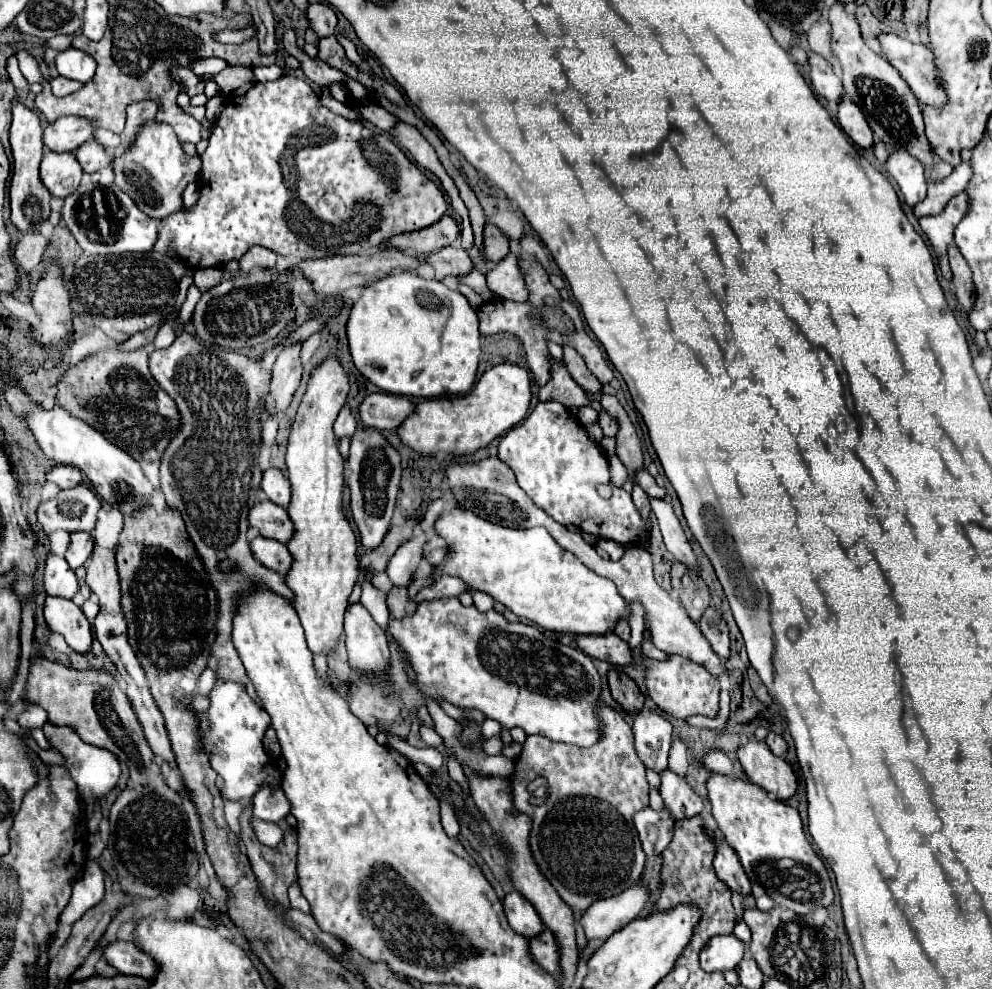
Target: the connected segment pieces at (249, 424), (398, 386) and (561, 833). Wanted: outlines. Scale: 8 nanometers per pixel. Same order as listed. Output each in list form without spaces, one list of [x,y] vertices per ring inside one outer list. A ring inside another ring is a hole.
[[[183,332],[167,350],[155,350],[149,356],[149,370],[153,374],[153,378],[159,382],[159,386],[163,390],[167,390],[167,394],[171,394],[171,398],[175,400],[179,412],[181,412],[181,430],[179,434],[171,440],[169,448],[163,454],[161,460],[161,490],[167,498],[167,504],[177,508],[183,514],[183,520],[187,524],[189,536],[195,542],[207,572],[211,576],[211,584],[215,586],[217,594],[219,594],[219,620],[215,624],[217,628],[217,640],[213,644],[213,656],[219,658],[219,668],[215,670],[215,674],[219,678],[229,678],[235,682],[243,682],[245,680],[245,670],[243,664],[237,656],[237,650],[233,648],[231,642],[231,620],[233,620],[233,610],[235,610],[235,598],[237,594],[245,592],[247,586],[253,582],[265,584],[267,588],[273,588],[279,594],[287,594],[287,586],[283,586],[283,580],[279,576],[269,574],[267,568],[251,562],[251,558],[243,558],[241,564],[235,566],[233,572],[233,564],[231,564],[231,550],[239,548],[243,550],[241,554],[245,556],[245,534],[247,534],[247,512],[251,510],[253,502],[255,502],[255,492],[261,484],[261,472],[259,472],[259,446],[261,446],[261,436],[259,436],[259,422],[261,422],[261,412],[263,412],[263,394],[267,394],[269,390],[269,380],[271,374],[267,370],[261,368],[261,362],[257,360],[249,360],[241,354],[235,352],[225,352],[223,348],[215,346],[215,352],[197,342],[191,334]]]
[[[399,272],[367,286],[351,308],[347,338],[355,368],[389,394],[463,396],[475,382],[481,354],[477,314],[463,294],[439,280]]]
[[[603,706],[601,710],[603,714],[599,714],[603,718],[603,738],[591,746],[591,748],[577,748],[577,746],[569,746],[569,744],[557,744],[557,742],[551,742],[543,736],[527,736],[525,744],[523,744],[523,752],[521,756],[515,760],[515,776],[511,778],[511,788],[513,788],[513,798],[515,798],[515,808],[523,814],[529,814],[533,818],[533,830],[531,830],[531,852],[533,852],[533,858],[537,860],[541,872],[547,876],[547,880],[555,886],[555,890],[559,892],[559,896],[573,908],[573,910],[587,910],[595,900],[599,898],[609,898],[609,896],[615,896],[619,892],[623,892],[627,886],[635,884],[643,872],[643,858],[645,858],[645,852],[641,848],[641,842],[639,842],[639,836],[637,836],[637,830],[633,826],[633,814],[639,812],[643,806],[649,804],[649,784],[645,780],[645,768],[643,768],[643,762],[639,760],[639,756],[635,756],[635,746],[633,746],[633,730],[629,728],[629,724],[623,720],[621,714],[617,714],[615,710],[611,710],[609,706]],[[535,770],[541,770],[539,776],[547,778],[549,780],[549,786],[551,786],[551,798],[545,806],[531,806],[529,804],[529,792],[527,792],[527,782],[535,780]]]

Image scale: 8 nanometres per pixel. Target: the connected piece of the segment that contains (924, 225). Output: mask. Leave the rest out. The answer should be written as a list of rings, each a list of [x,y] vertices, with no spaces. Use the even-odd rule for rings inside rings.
[[[961,192],[955,198],[951,198],[951,202],[947,202],[943,212],[939,212],[937,216],[919,218],[921,230],[929,238],[931,246],[935,250],[939,268],[947,280],[951,278],[951,270],[949,270],[949,262],[947,262],[947,246],[953,242],[953,230],[965,214],[967,214],[967,194]]]

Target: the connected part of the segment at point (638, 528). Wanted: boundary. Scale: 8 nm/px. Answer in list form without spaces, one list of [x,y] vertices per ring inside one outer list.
[[[557,400],[549,402],[539,402],[531,416],[527,416],[519,426],[511,428],[499,442],[499,460],[505,462],[517,478],[517,484],[527,492],[527,496],[541,508],[545,510],[551,518],[555,518],[563,526],[575,526],[583,530],[585,534],[603,538],[603,540],[613,540],[621,546],[631,546],[631,544],[643,544],[651,540],[651,520],[643,520],[641,514],[637,512],[631,494],[619,488],[619,492],[613,492],[609,500],[603,500],[595,486],[597,484],[611,484],[609,478],[609,460],[603,452],[603,448],[589,438],[585,426]]]

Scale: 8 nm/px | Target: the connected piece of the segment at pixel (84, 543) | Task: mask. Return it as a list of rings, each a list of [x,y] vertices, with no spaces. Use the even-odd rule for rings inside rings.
[[[73,532],[71,534],[71,546],[69,546],[67,554],[65,554],[69,566],[73,570],[85,566],[85,562],[91,558],[93,546],[95,546],[95,542],[93,542],[89,532]]]

